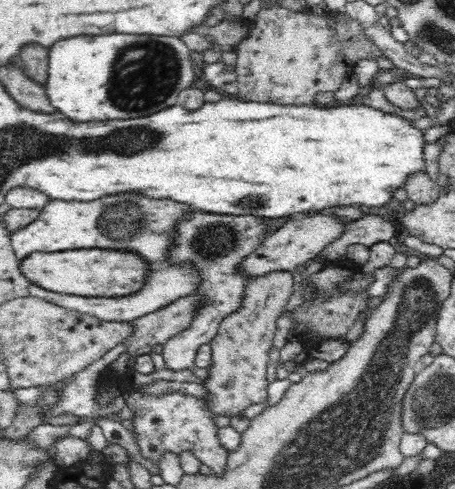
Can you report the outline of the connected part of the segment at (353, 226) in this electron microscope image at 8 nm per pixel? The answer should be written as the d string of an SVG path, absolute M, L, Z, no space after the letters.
M363 215L359 220L352 221L345 233L332 244L329 244L318 256L328 256L330 260L343 258L351 244L372 246L378 242L391 242L398 230L388 220L377 215Z

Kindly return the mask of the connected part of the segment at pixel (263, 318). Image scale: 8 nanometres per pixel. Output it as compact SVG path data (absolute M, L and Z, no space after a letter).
M290 270L268 272L264 276L250 278L239 311L228 315L220 323L218 334L211 342L212 364L205 387L210 392L207 398L216 415L240 415L250 404L260 404L268 398L266 366L270 363L269 352L276 332L276 322L284 306L294 294L294 277Z

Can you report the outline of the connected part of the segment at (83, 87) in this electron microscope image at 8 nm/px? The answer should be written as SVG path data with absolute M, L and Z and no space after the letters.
M75 36L55 42L49 49L46 95L54 109L75 122L104 122L144 118L179 104L180 92L192 86L194 70L190 49L180 38L168 36Z

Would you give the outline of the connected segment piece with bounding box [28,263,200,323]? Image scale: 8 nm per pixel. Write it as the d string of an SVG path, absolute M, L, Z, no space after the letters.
M186 263L179 267L166 265L161 266L159 269L152 268L149 272L149 277L147 278L147 284L137 293L128 296L114 298L76 296L52 292L34 283L31 283L28 287L28 295L41 298L46 302L57 304L68 310L88 314L101 321L129 323L131 320L136 320L141 316L156 312L162 307L168 306L168 304L172 304L172 302L176 302L179 298L192 294L192 292L196 290L198 282L200 282L200 277L198 277L194 265L188 265L188 263Z

